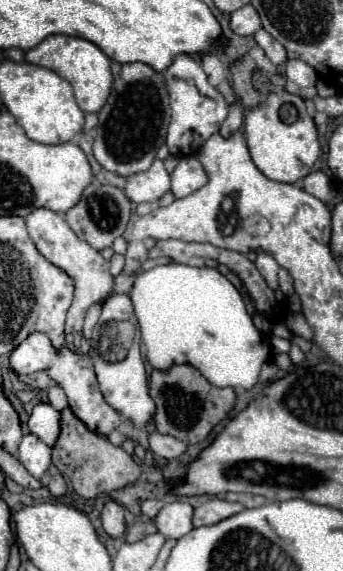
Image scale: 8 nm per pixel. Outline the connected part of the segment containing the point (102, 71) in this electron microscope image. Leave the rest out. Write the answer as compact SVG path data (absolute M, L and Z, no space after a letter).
M52 35L52 37L46 37L34 49L26 51L24 59L28 63L52 69L54 73L58 73L60 77L70 81L70 85L74 87L76 103L84 113L98 113L100 107L104 105L104 101L108 99L108 93L110 93L110 87L112 87L110 59L102 53L102 49L98 45L94 45L88 39L66 37L66 35Z

